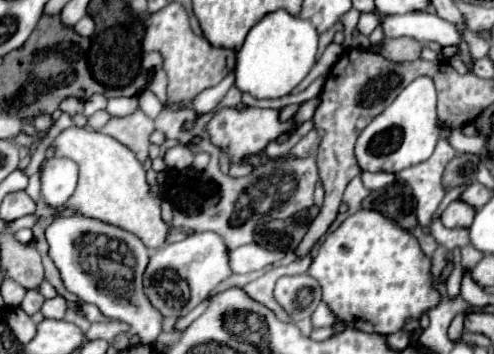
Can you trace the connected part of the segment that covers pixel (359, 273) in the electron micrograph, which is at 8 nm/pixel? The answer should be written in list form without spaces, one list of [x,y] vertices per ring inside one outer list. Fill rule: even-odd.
[[[361,209],[349,219],[345,219],[335,233],[329,233],[325,237],[309,267],[309,275],[319,281],[323,289],[323,301],[337,315],[337,319],[365,333],[389,335],[401,331],[407,319],[411,317],[419,319],[423,311],[439,303],[439,295],[431,287],[429,269],[431,269],[429,257],[421,253],[421,247],[417,239],[411,235],[411,231],[401,229],[397,223],[389,221],[377,211]]]

